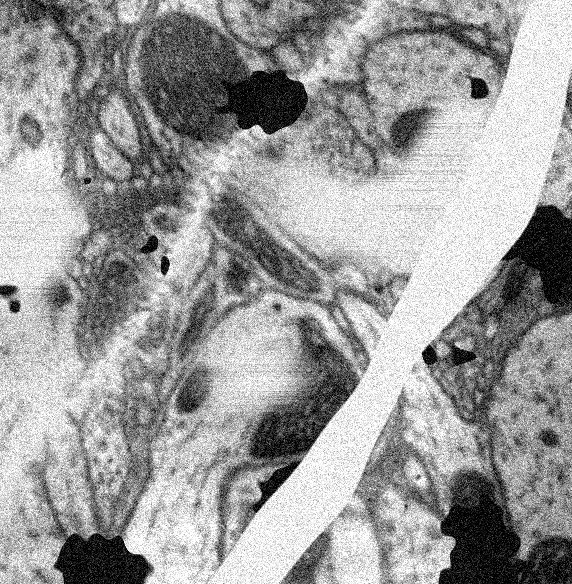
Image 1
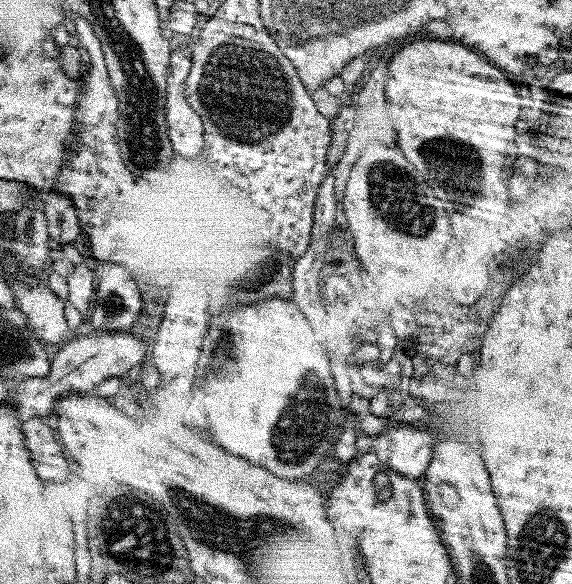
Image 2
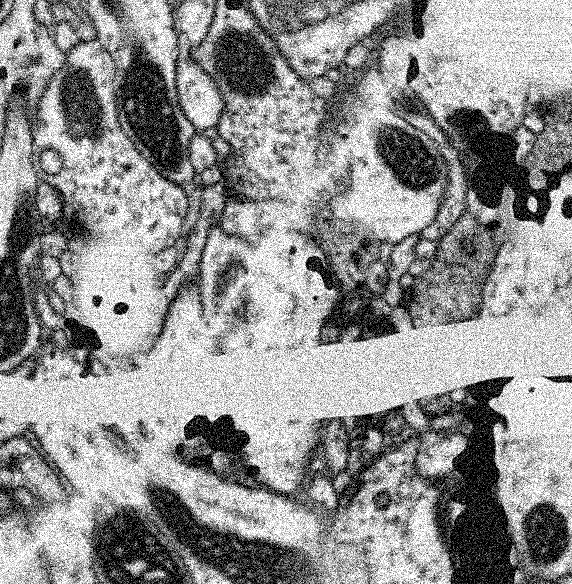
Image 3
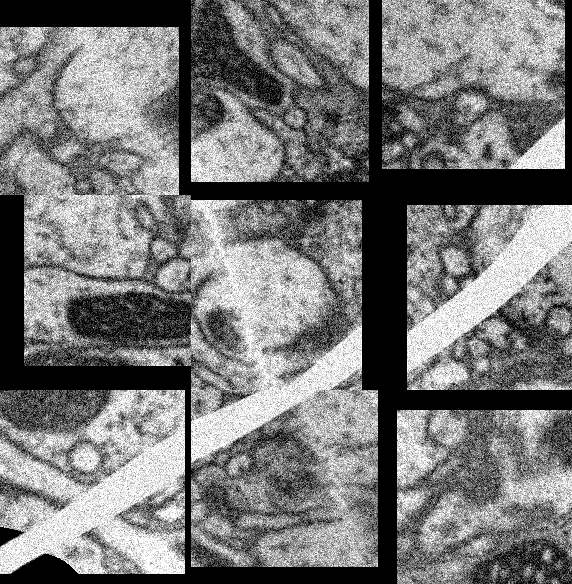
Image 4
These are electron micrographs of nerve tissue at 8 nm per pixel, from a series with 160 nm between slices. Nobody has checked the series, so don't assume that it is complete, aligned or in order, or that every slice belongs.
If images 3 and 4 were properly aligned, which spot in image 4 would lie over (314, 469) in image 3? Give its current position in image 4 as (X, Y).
(470, 341)

